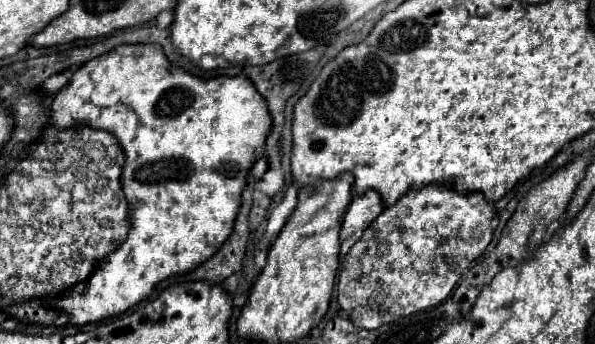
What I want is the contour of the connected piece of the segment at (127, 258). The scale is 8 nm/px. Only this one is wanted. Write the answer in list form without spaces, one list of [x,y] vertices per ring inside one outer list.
[[[120,45],[84,63],[72,75],[72,81],[54,95],[48,123],[58,129],[88,123],[92,129],[108,131],[118,139],[126,155],[120,177],[130,221],[126,241],[114,249],[88,279],[60,295],[40,299],[44,307],[66,313],[68,325],[82,327],[122,315],[148,297],[164,279],[190,273],[206,261],[206,257],[214,255],[214,249],[230,235],[246,175],[252,163],[264,155],[264,139],[272,121],[266,101],[262,101],[262,95],[250,85],[248,77],[214,77],[204,81],[172,67],[158,45]]]

